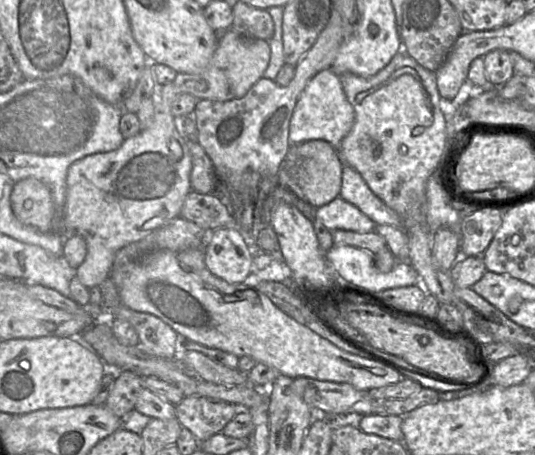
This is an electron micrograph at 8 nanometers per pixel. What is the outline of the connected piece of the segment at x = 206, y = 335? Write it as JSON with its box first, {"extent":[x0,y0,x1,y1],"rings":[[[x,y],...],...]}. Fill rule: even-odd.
{"extent":[118,245,407,391],"rings":[[[205,245],[200,248],[188,249],[180,252],[173,252],[167,249],[160,249],[146,253],[133,263],[133,269],[131,270],[127,278],[125,278],[124,282],[122,283],[122,286],[118,288],[118,293],[121,298],[121,301],[125,306],[132,310],[138,312],[146,312],[160,318],[179,334],[181,340],[189,340],[207,346],[209,348],[215,348],[225,352],[229,352],[236,355],[239,358],[242,356],[249,356],[253,358],[257,363],[264,363],[270,367],[273,367],[278,374],[285,375],[291,378],[307,377],[321,381],[347,383],[358,390],[365,391],[379,390],[384,388],[385,386],[396,384],[403,378],[407,378],[402,373],[395,371],[394,369],[387,367],[368,357],[365,358],[363,356],[355,355],[338,348],[330,341],[319,336],[310,328],[299,323],[298,321],[290,317],[288,314],[286,314],[284,311],[282,311],[277,305],[275,305],[272,302],[272,300],[267,295],[257,290],[251,284],[251,281],[240,284],[230,284],[224,281],[223,279],[215,276],[209,271],[209,269],[205,265],[204,256]]]}

